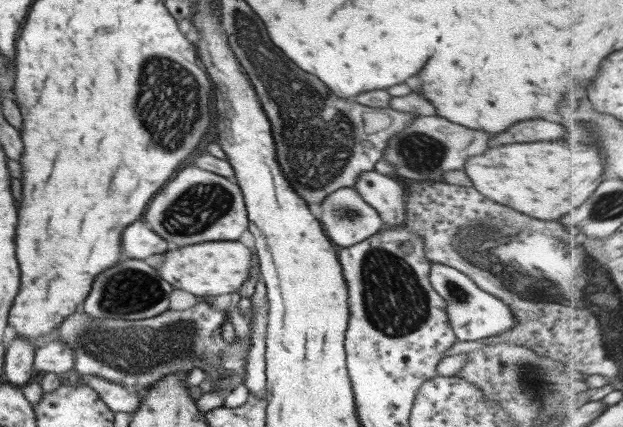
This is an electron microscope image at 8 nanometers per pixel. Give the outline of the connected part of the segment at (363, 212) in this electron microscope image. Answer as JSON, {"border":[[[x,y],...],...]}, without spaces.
{"border":[[[338,189],[336,193],[330,193],[315,208],[315,212],[326,235],[339,249],[367,240],[386,227],[378,211],[368,205],[355,189]]]}

